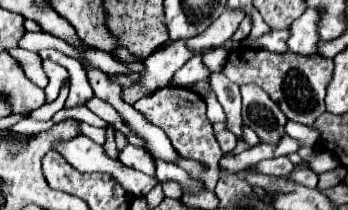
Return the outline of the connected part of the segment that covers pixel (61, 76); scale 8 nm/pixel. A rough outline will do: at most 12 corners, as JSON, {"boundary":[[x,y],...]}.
{"boundary":[[46,59],[42,68],[49,78],[46,96],[52,102],[68,82],[64,67]]}

